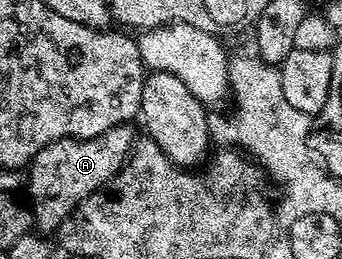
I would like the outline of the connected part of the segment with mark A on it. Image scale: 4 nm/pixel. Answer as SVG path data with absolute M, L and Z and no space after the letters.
M131 124L119 125L89 141L55 141L38 151L31 165L27 166L26 174L28 197L32 200L31 220L41 234L55 234L81 201L104 188L119 173L132 152L132 128Z

